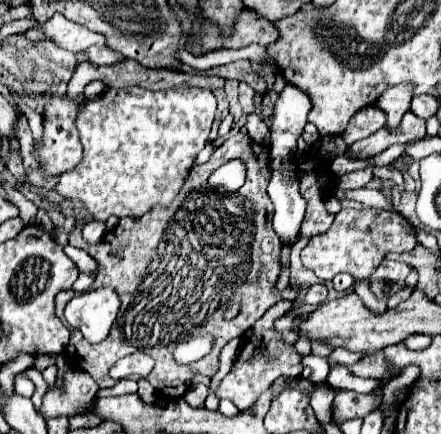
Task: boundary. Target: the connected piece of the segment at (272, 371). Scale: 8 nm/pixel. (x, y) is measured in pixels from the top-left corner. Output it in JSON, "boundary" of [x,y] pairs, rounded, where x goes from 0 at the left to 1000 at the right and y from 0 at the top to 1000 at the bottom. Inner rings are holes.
{"boundary":[[[635,691],[630,700],[621,700],[612,714],[603,714],[603,724],[580,742],[580,751],[571,751],[558,770],[553,770],[553,793],[544,802],[544,816],[558,820],[558,829],[535,829],[526,853],[503,871],[499,880],[499,917],[522,917],[540,945],[558,945],[558,935],[571,935],[576,922],[585,917],[585,908],[594,899],[603,899],[603,889],[612,889],[626,871],[635,866],[680,866],[689,843],[685,843],[685,816],[671,811],[667,797],[644,793],[639,770],[626,765],[621,742],[639,728],[649,728],[658,714],[667,710],[667,696],[658,691]]]}

